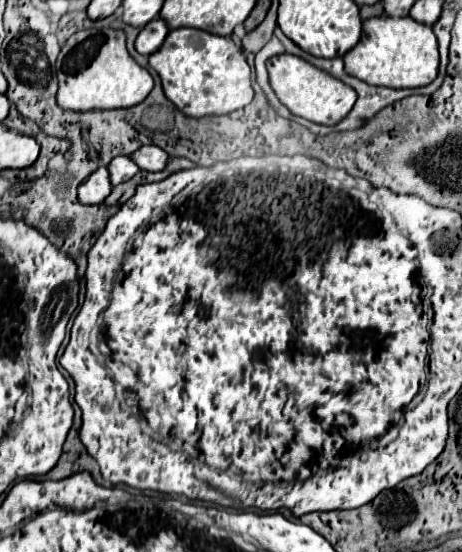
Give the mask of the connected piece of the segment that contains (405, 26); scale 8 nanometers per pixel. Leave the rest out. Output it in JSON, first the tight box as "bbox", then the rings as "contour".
{"bbox":[343,16,439,88],"contour":[[[375,16],[363,22],[361,40],[351,52],[343,56],[345,68],[351,76],[373,86],[391,88],[419,88],[431,84],[439,74],[439,52],[433,28],[413,18]]]}

